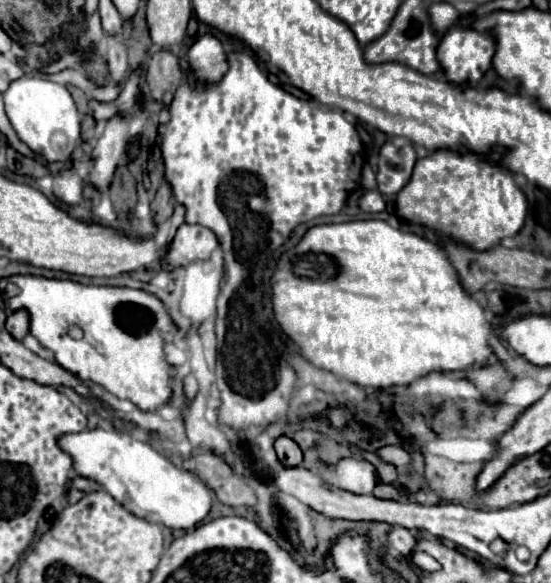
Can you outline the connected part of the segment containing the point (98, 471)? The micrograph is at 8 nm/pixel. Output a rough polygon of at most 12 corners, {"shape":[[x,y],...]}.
{"shape":[[129,433],[59,439],[125,509],[193,529],[213,491]]}

